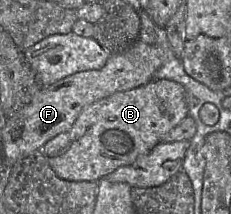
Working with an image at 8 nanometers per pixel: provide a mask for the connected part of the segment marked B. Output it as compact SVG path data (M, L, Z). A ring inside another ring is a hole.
M153 79L142 86L116 92L86 106L72 127L49 140L42 152L59 178L73 182L99 181L118 167L131 165L139 156L148 153L187 115L183 86L168 79Z

